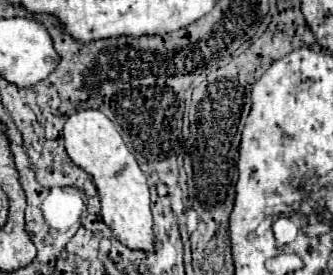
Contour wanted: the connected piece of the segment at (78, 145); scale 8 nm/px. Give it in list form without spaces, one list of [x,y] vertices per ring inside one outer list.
[[[99,110],[75,112],[63,128],[65,150],[69,158],[93,176],[101,196],[101,218],[111,228],[113,236],[131,250],[155,252],[155,232],[151,216],[149,186],[135,156],[127,150],[113,122]]]

